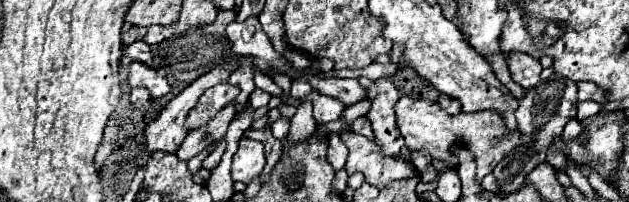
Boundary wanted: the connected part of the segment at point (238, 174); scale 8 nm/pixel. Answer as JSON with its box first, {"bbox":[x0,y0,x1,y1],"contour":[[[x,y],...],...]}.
{"bbox":[231,138,264,184],"contour":[[[242,138],[238,150],[233,156],[231,176],[234,180],[240,180],[248,184],[254,176],[258,176],[264,168],[264,146],[256,140]]]}

